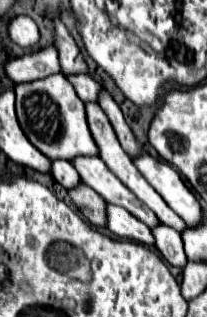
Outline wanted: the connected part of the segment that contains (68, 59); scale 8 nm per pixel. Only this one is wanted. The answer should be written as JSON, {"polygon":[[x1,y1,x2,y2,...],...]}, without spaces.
{"polygon":[[56,21,56,47,60,51,60,65,62,65,64,75,88,73,88,65,76,45,76,41,72,39,72,35,68,33,68,29,64,27,62,21]]}

